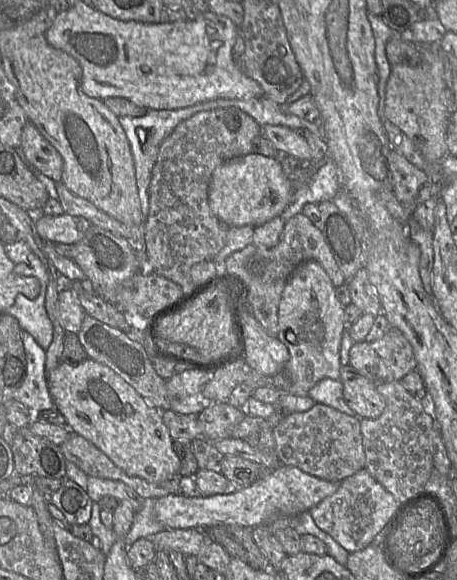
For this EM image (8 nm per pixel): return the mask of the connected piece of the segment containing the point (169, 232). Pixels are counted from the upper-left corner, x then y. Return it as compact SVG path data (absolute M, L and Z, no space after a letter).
M230 107L201 111L180 122L160 145L149 184L149 212L145 223L143 246L148 257L148 271L178 284L184 292L194 285L190 277L193 265L213 261L225 246L229 226L211 211L208 188L214 170L224 162L253 152L253 140L262 135L262 127L247 113Z

